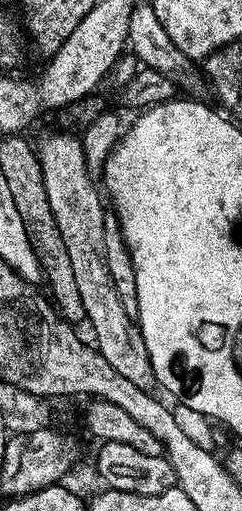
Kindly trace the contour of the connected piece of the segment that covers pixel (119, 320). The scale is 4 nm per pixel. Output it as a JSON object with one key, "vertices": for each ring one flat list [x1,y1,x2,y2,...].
{"vertices":[[54,132,36,144,36,151,44,174,44,190,48,190,48,206,52,206,52,218,56,218,56,226,60,226,64,246,68,246,68,259,72,262,80,299,84,301,85,323,98,335,98,352,108,358,116,374,149,389,155,378,148,346,144,344,142,329,135,317,124,310,124,302,120,302,120,294,116,294,116,282,112,282,112,273,108,271,108,258,104,258,104,218,108,212,102,209,103,197,100,192,98,197,90,181,92,174,84,162,81,139,75,133,73,136,70,132]]}

